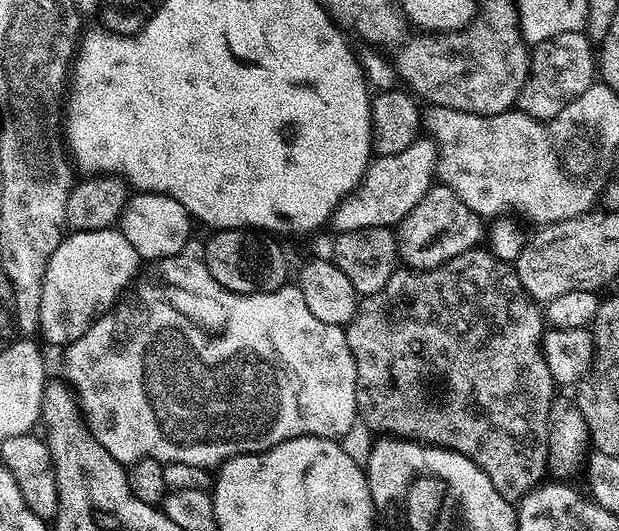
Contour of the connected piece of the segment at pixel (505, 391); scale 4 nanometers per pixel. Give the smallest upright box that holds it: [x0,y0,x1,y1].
[345,246,557,502]

